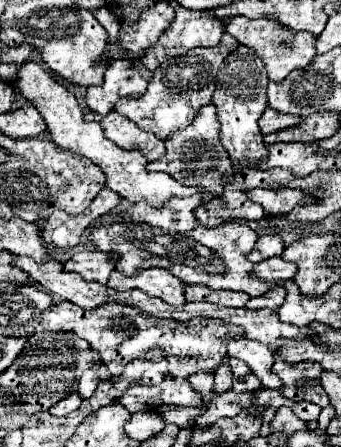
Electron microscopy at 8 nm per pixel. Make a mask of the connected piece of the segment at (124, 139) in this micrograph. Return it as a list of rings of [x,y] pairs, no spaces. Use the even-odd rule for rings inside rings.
[[[109,112],[107,116],[96,116],[95,121],[101,124],[103,132],[109,140],[124,150],[139,150],[145,154],[149,162],[163,158],[165,144],[163,140],[155,138],[153,132],[143,132],[137,128],[135,122],[127,120],[117,112]]]

